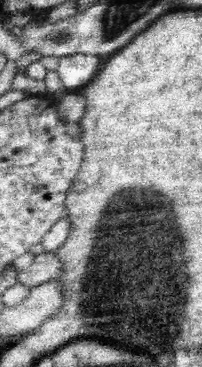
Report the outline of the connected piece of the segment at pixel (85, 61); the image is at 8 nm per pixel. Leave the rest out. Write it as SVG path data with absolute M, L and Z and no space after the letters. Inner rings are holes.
M76 53L59 58L56 69L68 92L81 92L101 67L98 55Z

